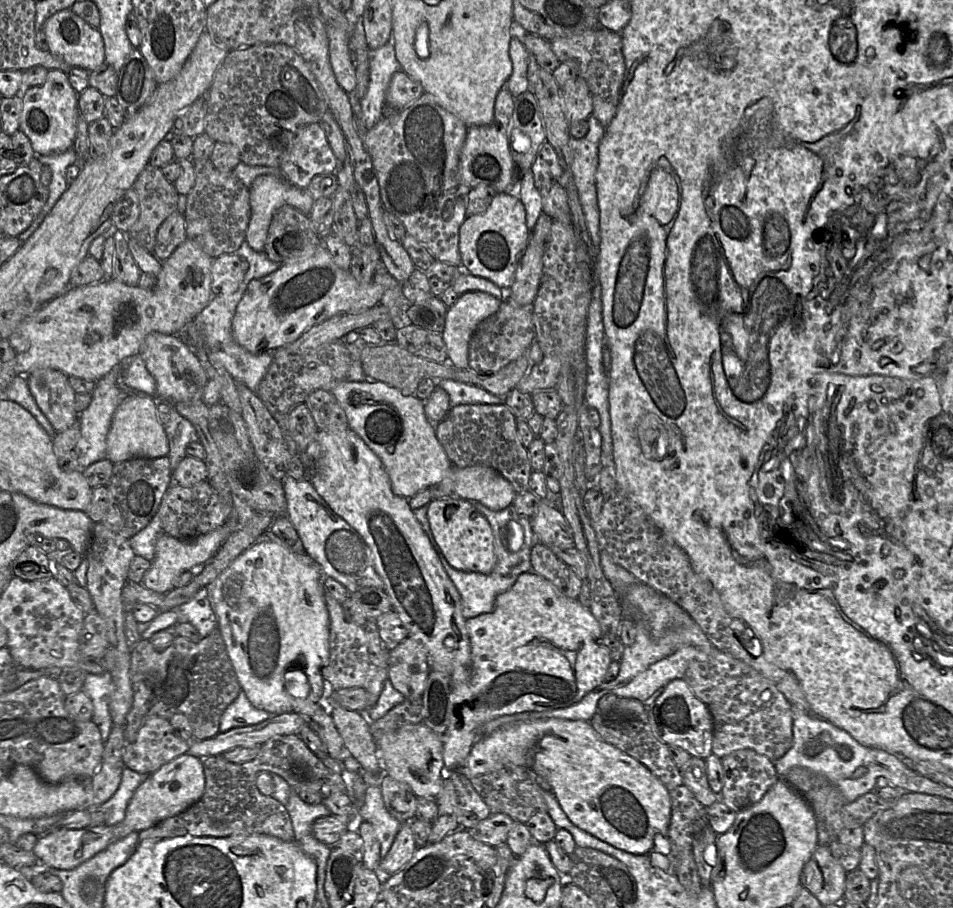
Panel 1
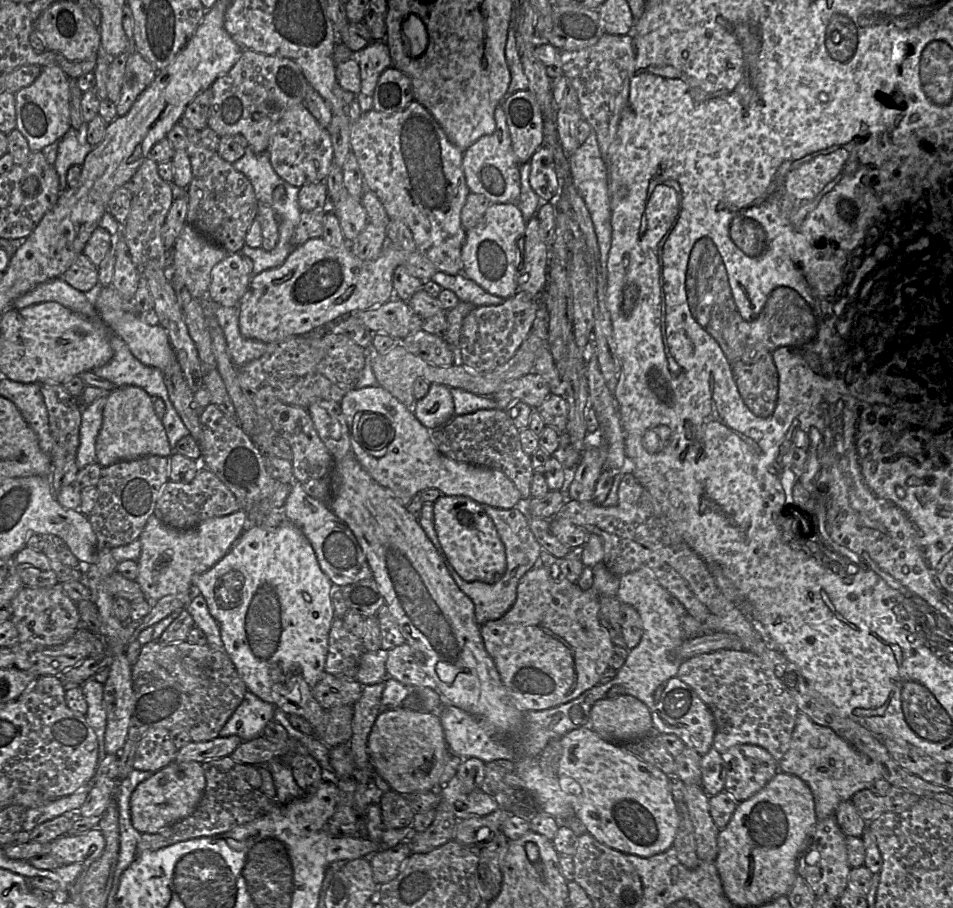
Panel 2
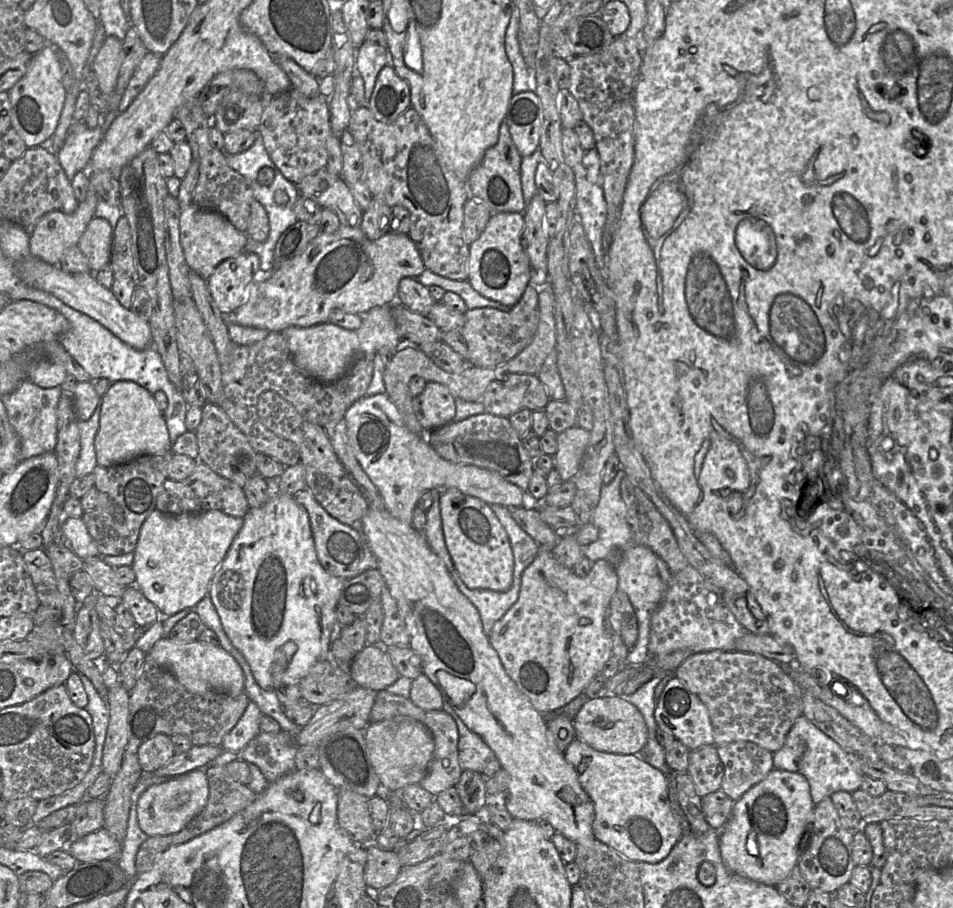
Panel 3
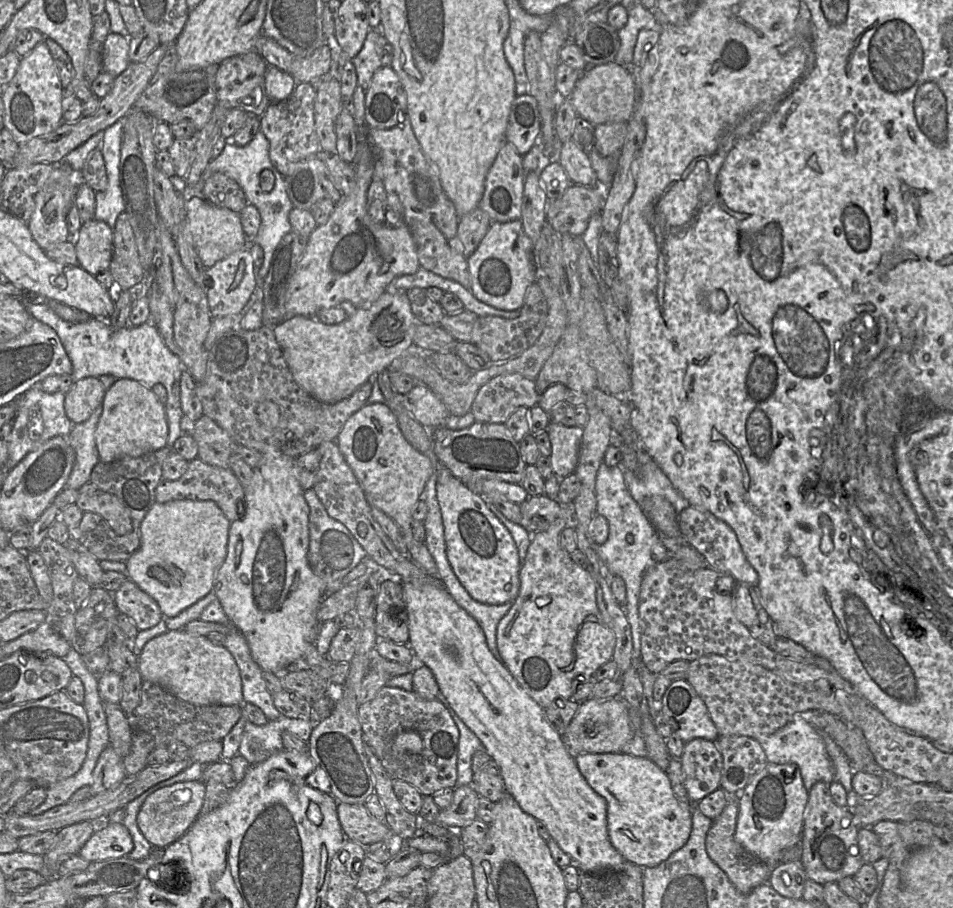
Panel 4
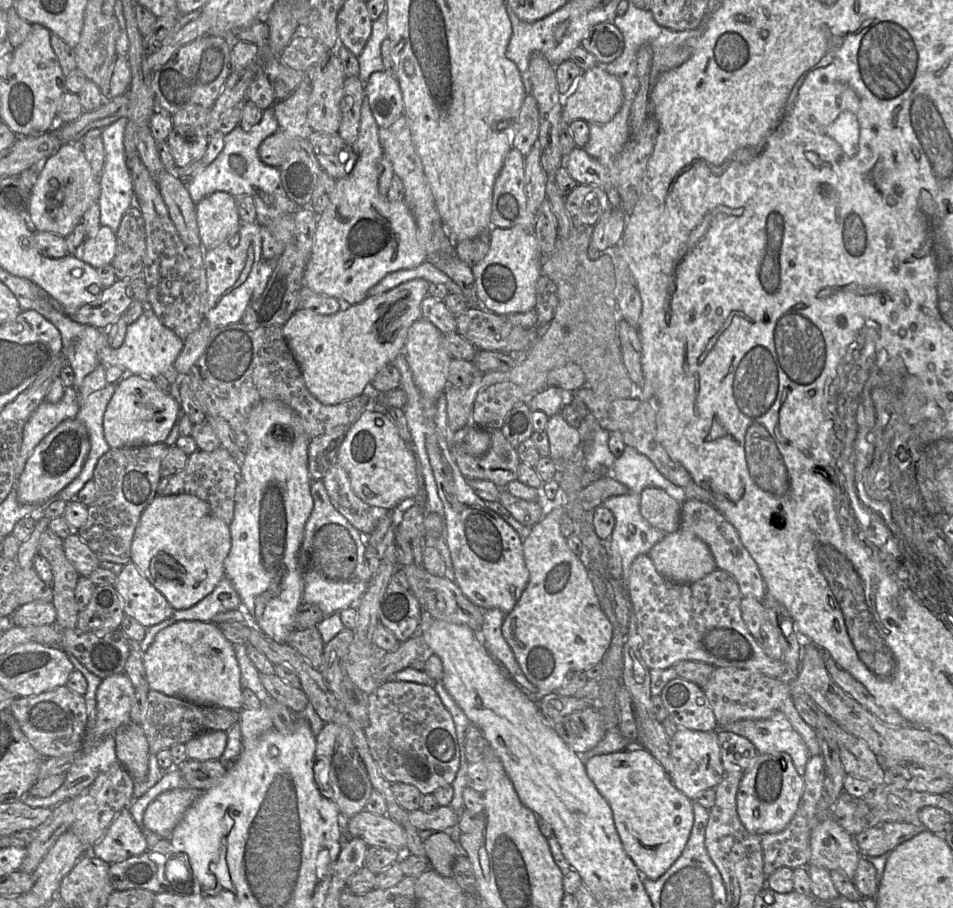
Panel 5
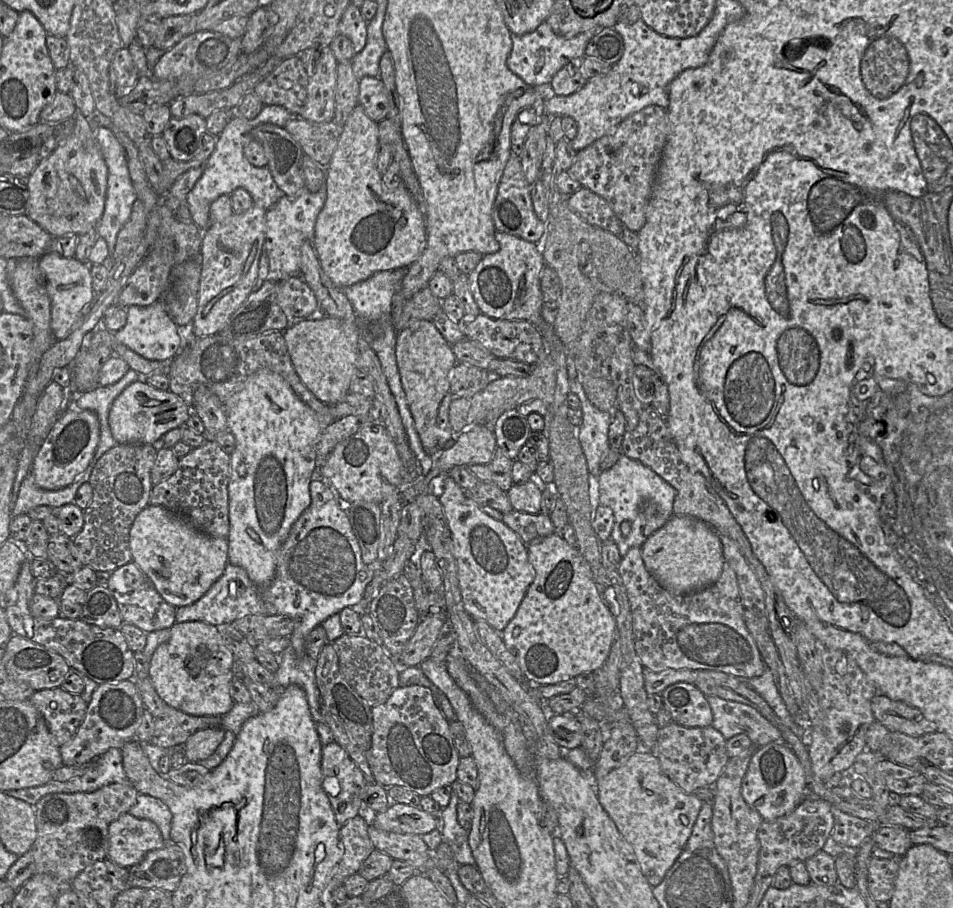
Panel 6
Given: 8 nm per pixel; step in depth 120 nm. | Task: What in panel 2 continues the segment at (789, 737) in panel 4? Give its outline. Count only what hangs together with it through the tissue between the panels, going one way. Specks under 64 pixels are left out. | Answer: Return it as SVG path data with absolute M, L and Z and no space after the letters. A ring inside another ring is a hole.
M799 713L796 717L789 749L778 762L778 771L795 775L809 786L813 794L815 814L818 821L835 815L835 811L841 802L851 800L857 792L868 789L875 780L883 779L881 768L877 763L853 748L832 729L815 724L803 713Z

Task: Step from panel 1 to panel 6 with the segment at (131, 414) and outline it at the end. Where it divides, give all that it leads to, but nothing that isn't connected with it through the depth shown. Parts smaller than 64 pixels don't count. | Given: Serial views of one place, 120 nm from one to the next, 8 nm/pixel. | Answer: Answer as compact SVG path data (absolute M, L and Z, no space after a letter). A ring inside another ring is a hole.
M144 378L130 384L114 400L109 411L109 427L118 444L154 444L172 429L185 426L192 409L171 391L161 391L145 382Z

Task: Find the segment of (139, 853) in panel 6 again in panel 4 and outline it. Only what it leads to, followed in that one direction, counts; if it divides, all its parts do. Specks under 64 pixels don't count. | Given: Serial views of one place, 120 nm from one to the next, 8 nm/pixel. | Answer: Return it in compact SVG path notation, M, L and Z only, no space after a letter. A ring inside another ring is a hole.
M96 822L96 831L78 855L90 862L128 856L133 839L123 823Z

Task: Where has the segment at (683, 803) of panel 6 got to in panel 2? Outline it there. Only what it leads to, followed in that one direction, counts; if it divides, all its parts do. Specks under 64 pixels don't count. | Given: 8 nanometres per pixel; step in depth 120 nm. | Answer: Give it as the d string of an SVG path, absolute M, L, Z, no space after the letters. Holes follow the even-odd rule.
M589 726L567 732L561 737L561 745L557 777L573 778L581 786L581 793L568 793L568 800L576 819L590 834L612 849L642 858L663 853L672 847L679 827L679 814L671 793L670 778L666 774L626 751L620 744L602 739Z

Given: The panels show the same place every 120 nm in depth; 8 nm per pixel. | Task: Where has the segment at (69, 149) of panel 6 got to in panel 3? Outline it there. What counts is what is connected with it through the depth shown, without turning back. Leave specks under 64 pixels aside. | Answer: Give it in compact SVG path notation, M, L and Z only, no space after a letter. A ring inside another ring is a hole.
M90 185L86 198L71 214L54 210L43 215L30 234L29 247L33 256L58 265L65 251L77 245L89 221L95 217L99 197Z

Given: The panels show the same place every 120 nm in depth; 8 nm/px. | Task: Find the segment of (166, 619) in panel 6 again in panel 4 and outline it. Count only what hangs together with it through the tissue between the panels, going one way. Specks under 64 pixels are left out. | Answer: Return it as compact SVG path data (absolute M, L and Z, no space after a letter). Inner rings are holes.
M131 579L125 580L113 594L119 613L129 616L139 630L150 629L163 619L157 602Z

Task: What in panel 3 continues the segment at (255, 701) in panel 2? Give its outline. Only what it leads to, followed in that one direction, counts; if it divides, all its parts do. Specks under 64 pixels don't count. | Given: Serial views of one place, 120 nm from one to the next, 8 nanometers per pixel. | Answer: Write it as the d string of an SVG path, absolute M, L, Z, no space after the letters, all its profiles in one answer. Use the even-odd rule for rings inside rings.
M249 701L235 726L224 735L220 744L222 749L235 753L243 749L259 732L261 732L261 715L262 712L259 707L253 701Z

